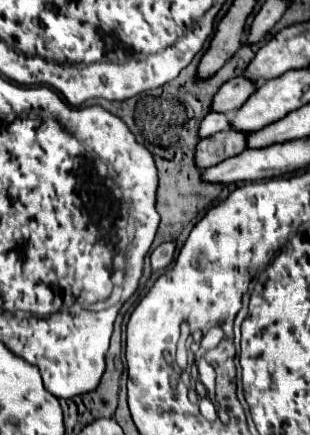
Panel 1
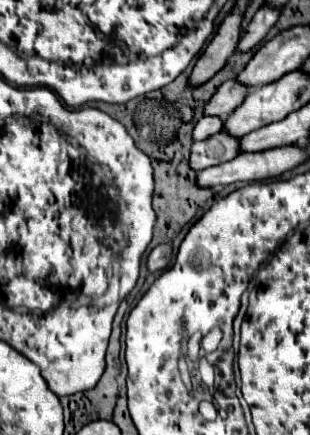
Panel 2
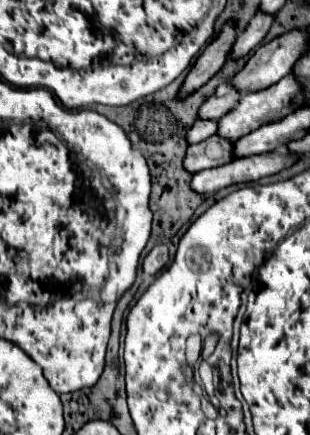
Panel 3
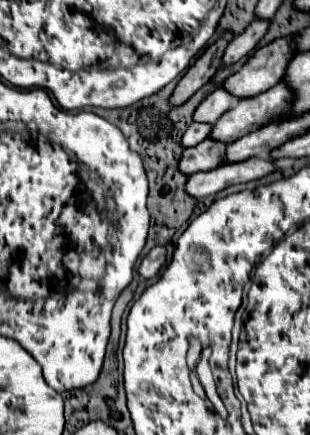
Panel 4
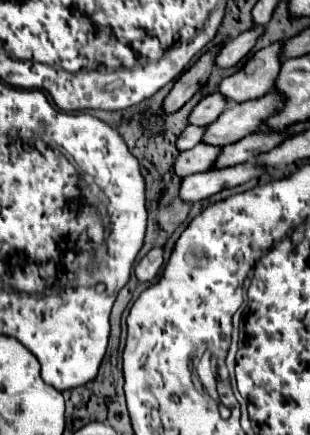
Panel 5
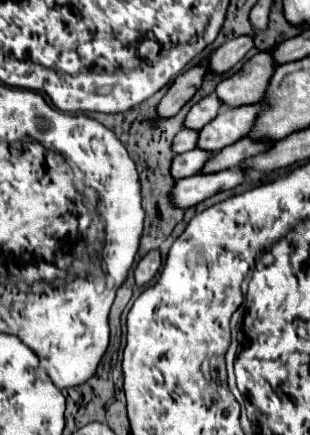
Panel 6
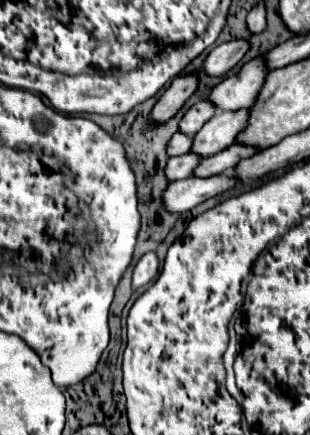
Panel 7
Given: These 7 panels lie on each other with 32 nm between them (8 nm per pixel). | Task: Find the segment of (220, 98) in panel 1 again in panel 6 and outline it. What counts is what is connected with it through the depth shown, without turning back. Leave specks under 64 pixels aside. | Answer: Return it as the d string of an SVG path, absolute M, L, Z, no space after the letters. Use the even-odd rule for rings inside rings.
M208 96L208 98L202 98L198 104L194 104L190 108L190 112L186 114L184 118L184 128L188 130L200 130L204 124L208 124L220 110L220 102L216 96Z

